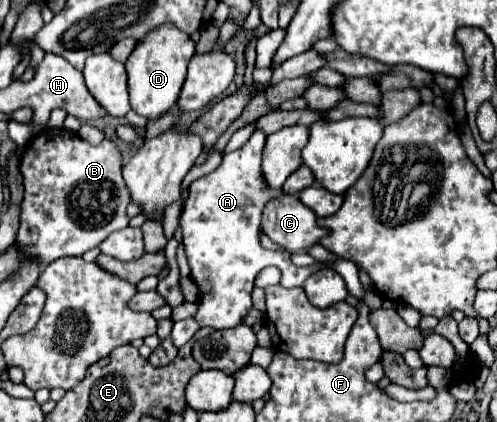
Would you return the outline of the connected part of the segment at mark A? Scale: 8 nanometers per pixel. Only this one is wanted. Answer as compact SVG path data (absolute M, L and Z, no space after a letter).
M253 132L247 144L231 154L225 154L221 164L211 174L191 184L189 198L179 216L185 254L191 268L189 276L199 290L199 308L195 312L199 326L223 330L241 324L243 316L251 308L255 276L267 266L277 266L281 270L280 284L287 288L303 286L303 282L309 278L307 274L325 268L325 264L297 268L291 262L289 252L271 252L261 246L261 210L265 202L283 194L283 190L271 188L263 178L263 146L265 134Z

